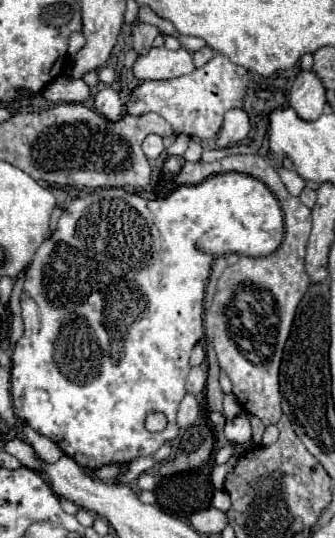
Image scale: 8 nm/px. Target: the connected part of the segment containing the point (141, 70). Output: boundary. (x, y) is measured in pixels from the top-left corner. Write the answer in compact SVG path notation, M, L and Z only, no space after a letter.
M153 47L149 53L139 55L133 67L135 79L173 79L187 75L195 69L193 55L185 47L169 51L165 47Z

